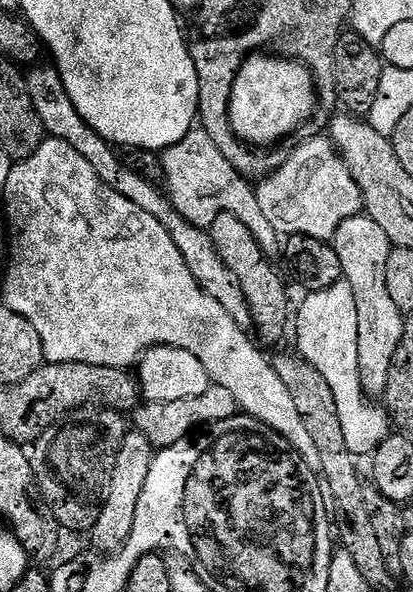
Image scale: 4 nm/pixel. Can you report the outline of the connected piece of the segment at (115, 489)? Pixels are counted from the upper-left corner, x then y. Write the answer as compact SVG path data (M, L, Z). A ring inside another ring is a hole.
M134 430L128 431L125 442L121 442L121 450L117 450L117 466L113 466L113 478L103 497L103 509L89 533L90 547L94 551L100 554L117 552L129 538L133 518L137 518L137 498L141 498L141 490L145 490L145 478L149 478L149 466L153 466L156 451L145 434Z

